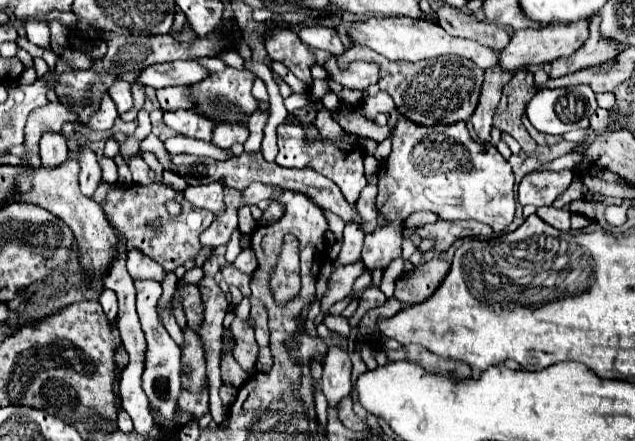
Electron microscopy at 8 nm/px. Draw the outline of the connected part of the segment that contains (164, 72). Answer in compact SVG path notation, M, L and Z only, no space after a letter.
M175 61L175 63L159 63L149 65L143 71L139 71L137 83L143 87L169 87L169 85L187 85L197 83L203 79L203 75L209 75L209 71L195 61Z

